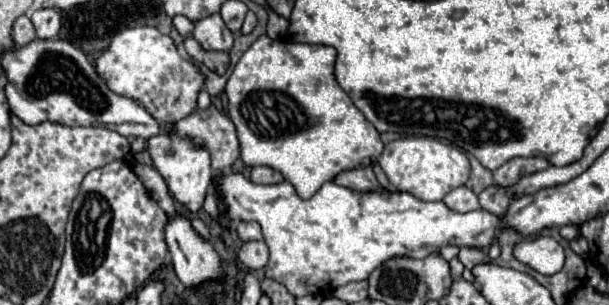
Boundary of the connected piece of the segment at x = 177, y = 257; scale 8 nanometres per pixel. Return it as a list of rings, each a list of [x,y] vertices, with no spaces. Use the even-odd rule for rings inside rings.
[[[178,212],[176,216],[168,216],[166,226],[164,226],[164,236],[166,236],[166,244],[168,244],[168,252],[176,270],[176,276],[180,278],[180,282],[188,288],[198,286],[204,280],[212,280],[212,278],[222,278],[222,268],[220,268],[220,258],[214,252],[212,244],[202,238],[190,224],[190,218],[182,212]]]

